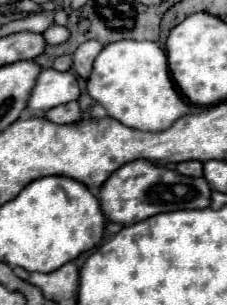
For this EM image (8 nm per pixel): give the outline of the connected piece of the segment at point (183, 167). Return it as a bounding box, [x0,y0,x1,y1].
[176,162,202,178]

